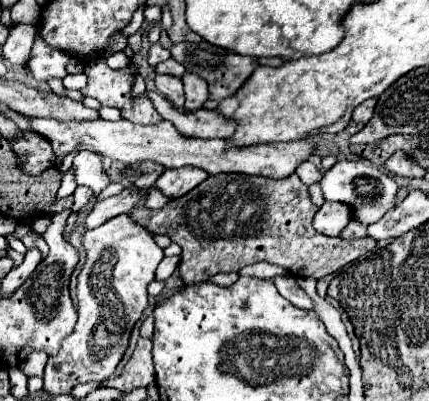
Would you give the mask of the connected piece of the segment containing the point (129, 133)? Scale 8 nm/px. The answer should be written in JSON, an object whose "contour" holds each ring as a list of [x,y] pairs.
{"contour":[[[31,119],[31,129],[49,139],[53,153],[57,159],[71,153],[75,147],[85,145],[91,151],[111,157],[113,161],[121,161],[125,165],[155,161],[165,169],[177,169],[185,165],[201,167],[209,175],[217,173],[247,173],[247,175],[265,175],[273,179],[287,177],[295,171],[295,167],[313,153],[313,143],[309,141],[291,141],[291,143],[261,143],[247,147],[225,147],[223,139],[197,139],[185,137],[177,131],[177,127],[169,121],[159,123],[155,127],[135,125],[127,119],[119,121],[89,121],[89,123],[59,123],[55,119]]]}

